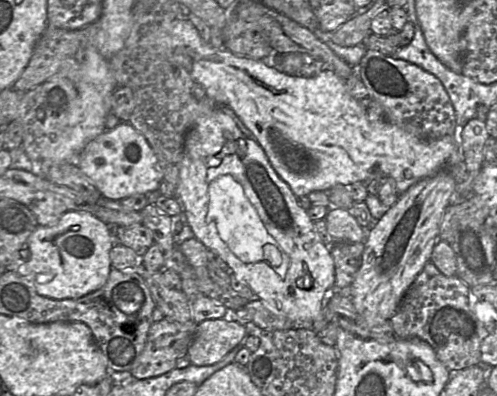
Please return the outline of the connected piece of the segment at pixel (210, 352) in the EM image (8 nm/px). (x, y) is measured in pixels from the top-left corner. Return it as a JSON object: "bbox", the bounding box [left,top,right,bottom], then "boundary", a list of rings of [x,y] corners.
{"bbox":[187,315,247,366],"boundary":[[[230,315],[221,319],[205,320],[197,324],[187,355],[195,366],[214,365],[242,343],[247,329]]]}

